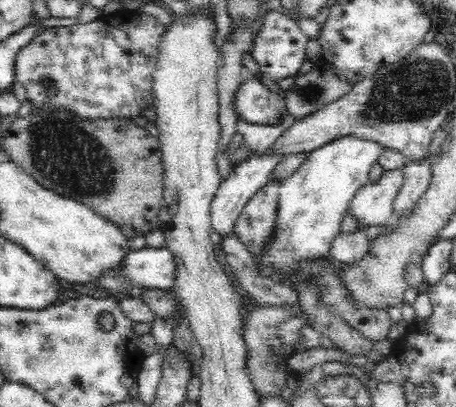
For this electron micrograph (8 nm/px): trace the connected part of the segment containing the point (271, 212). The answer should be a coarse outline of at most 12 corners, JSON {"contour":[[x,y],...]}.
{"contour":[[279,185],[254,194],[234,227],[256,264],[277,240]]}

